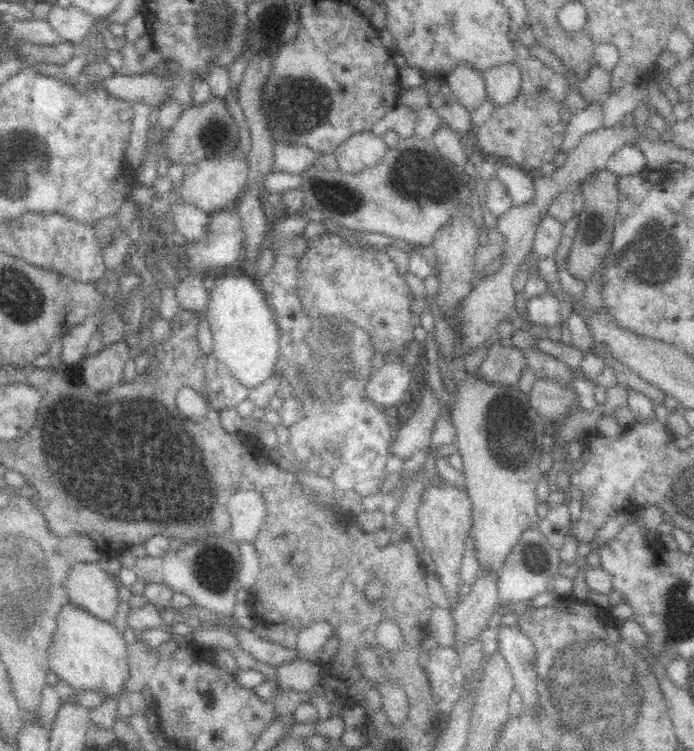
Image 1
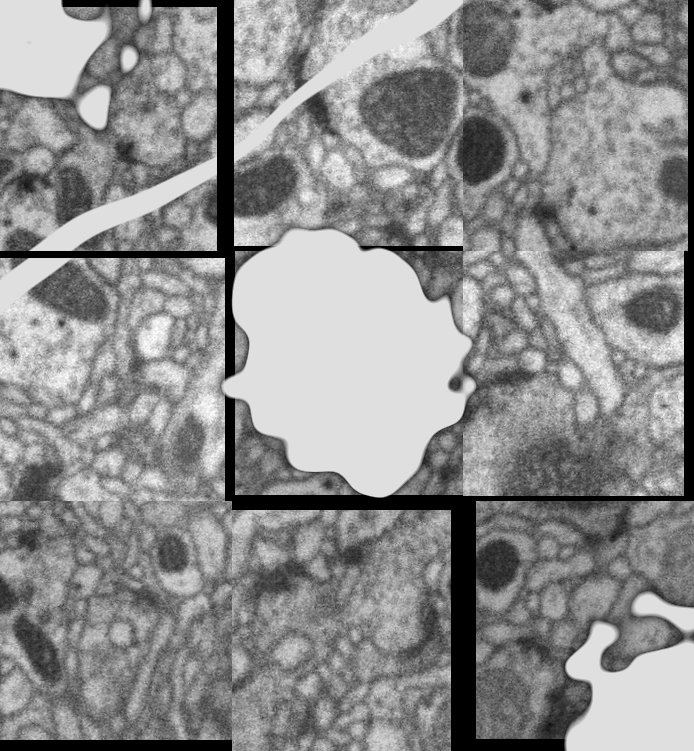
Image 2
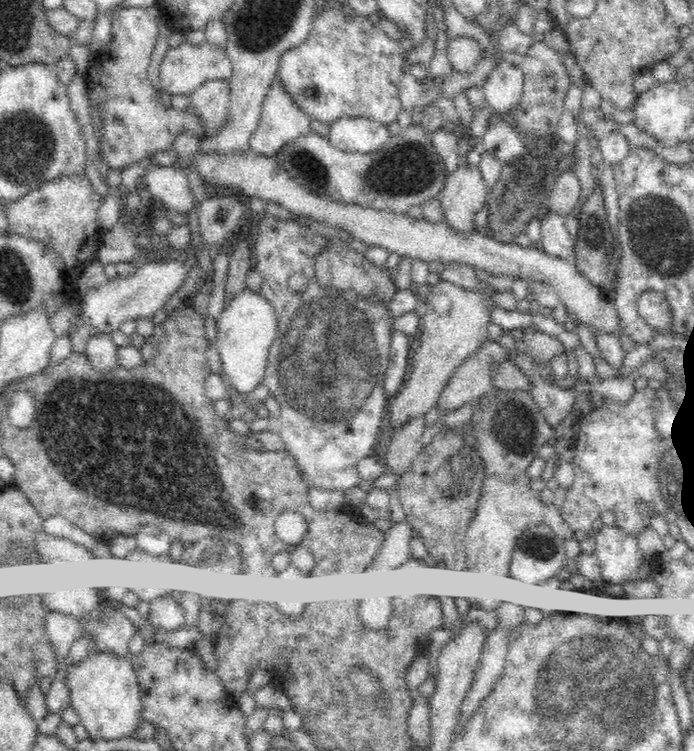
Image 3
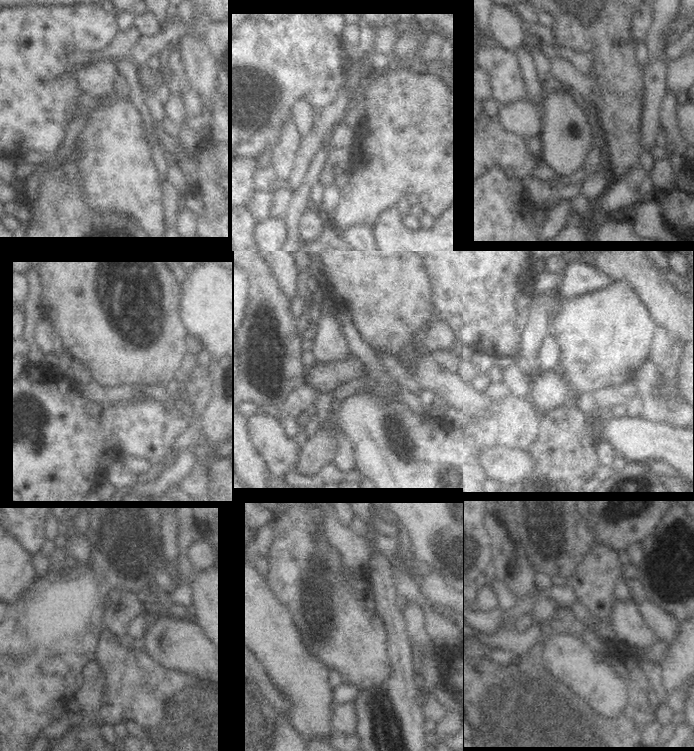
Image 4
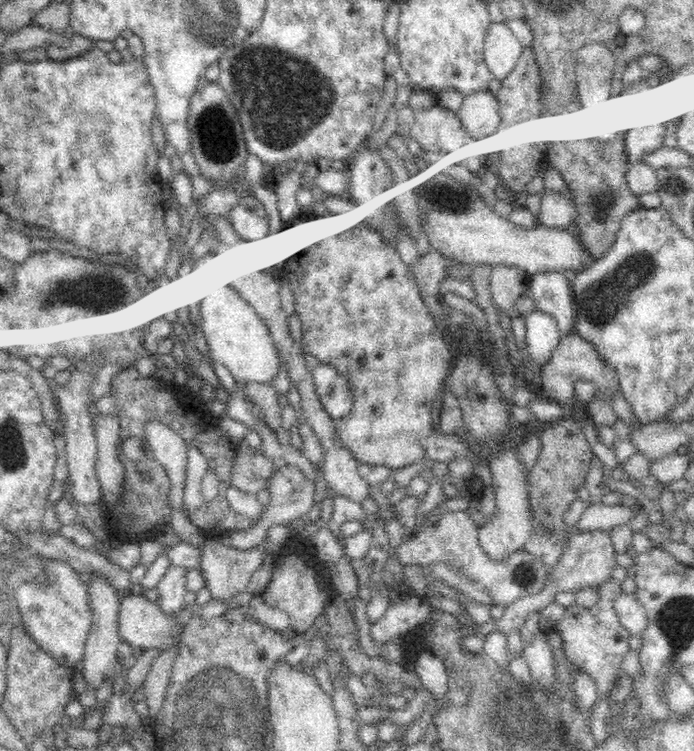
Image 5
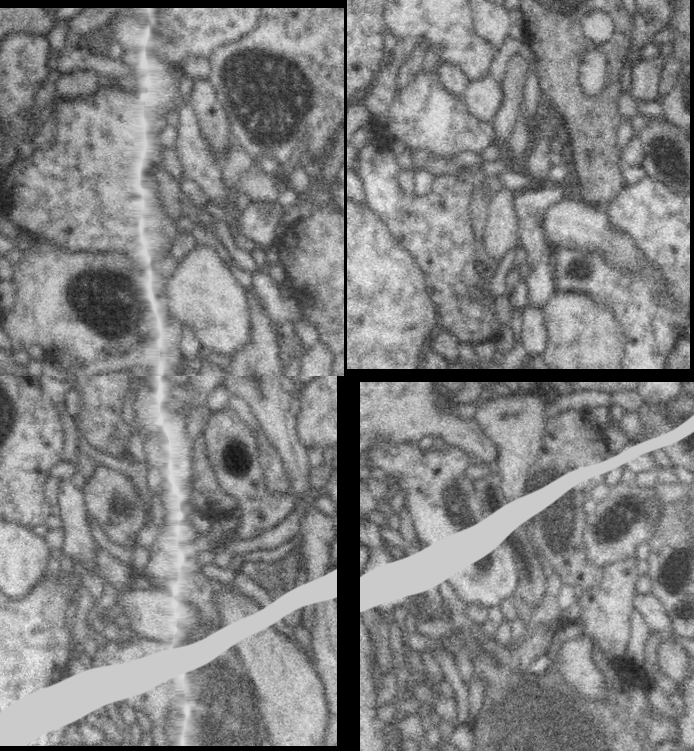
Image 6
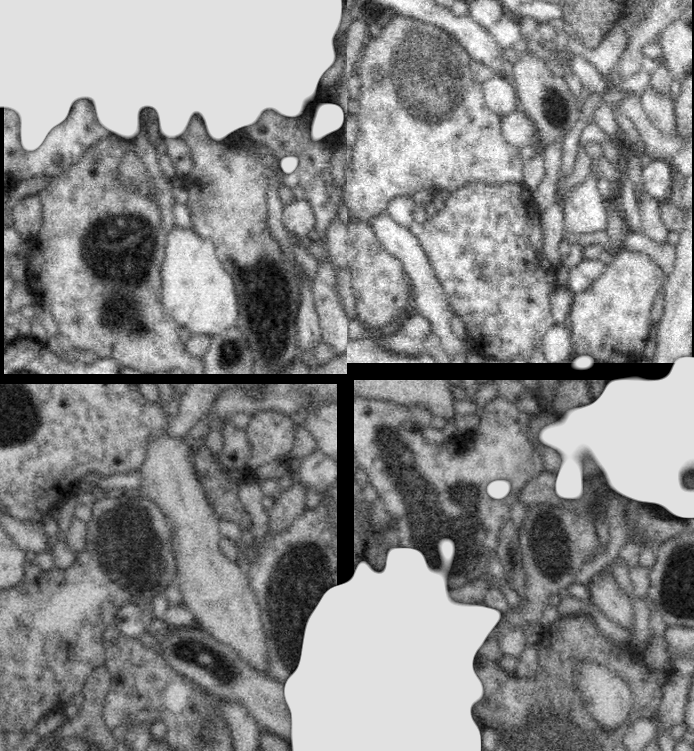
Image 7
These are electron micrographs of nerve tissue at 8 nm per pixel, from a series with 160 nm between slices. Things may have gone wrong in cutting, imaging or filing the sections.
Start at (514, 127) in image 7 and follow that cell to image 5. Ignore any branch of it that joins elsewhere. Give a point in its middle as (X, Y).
(481, 115)

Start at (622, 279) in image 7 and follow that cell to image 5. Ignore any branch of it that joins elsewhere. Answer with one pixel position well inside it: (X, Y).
(576, 360)

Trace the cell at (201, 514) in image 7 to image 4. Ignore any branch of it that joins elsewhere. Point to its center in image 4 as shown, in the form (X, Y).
(260, 620)

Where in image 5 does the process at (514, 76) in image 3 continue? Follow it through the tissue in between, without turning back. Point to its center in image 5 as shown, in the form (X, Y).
(502, 49)

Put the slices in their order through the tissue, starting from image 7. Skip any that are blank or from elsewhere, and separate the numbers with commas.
7, 4, 6, 5, 2, 1, 3

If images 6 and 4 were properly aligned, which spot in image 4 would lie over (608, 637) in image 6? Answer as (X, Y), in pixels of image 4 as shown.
(596, 629)

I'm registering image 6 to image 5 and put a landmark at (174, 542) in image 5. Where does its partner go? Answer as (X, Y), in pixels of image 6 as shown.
(160, 527)

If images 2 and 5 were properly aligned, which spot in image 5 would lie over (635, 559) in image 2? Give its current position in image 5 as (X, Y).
(80, 575)

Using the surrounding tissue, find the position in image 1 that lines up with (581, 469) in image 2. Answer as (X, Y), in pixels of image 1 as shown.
(108, 464)

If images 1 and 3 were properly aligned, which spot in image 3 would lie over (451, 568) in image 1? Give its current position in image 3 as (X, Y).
(452, 558)

